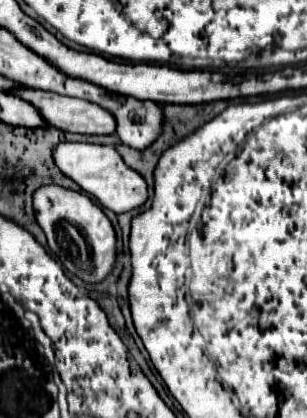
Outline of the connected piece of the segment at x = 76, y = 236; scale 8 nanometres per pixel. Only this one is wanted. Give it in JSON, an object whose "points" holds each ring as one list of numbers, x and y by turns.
{"points":[[43,185,33,193,37,223,47,235,49,249,59,257,63,267,85,283,99,283,107,277,115,261,115,231,105,213,79,191,59,185]]}

